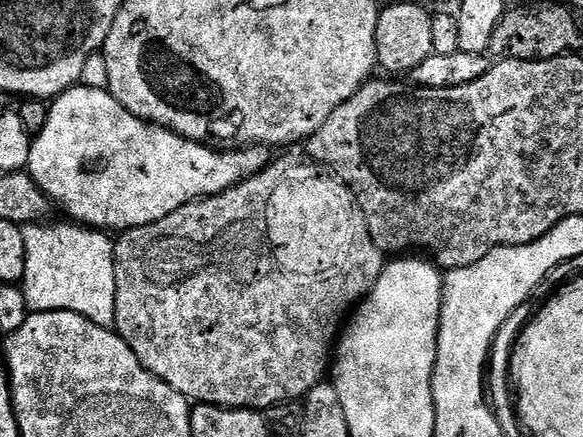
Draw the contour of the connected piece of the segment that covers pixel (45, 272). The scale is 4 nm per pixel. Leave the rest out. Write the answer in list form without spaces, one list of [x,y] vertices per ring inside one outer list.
[[[39,221],[22,227],[26,268],[20,286],[26,295],[26,303],[31,312],[71,311],[91,319],[96,325],[113,328],[116,313],[115,240],[105,230],[66,223],[45,227],[47,224]]]

